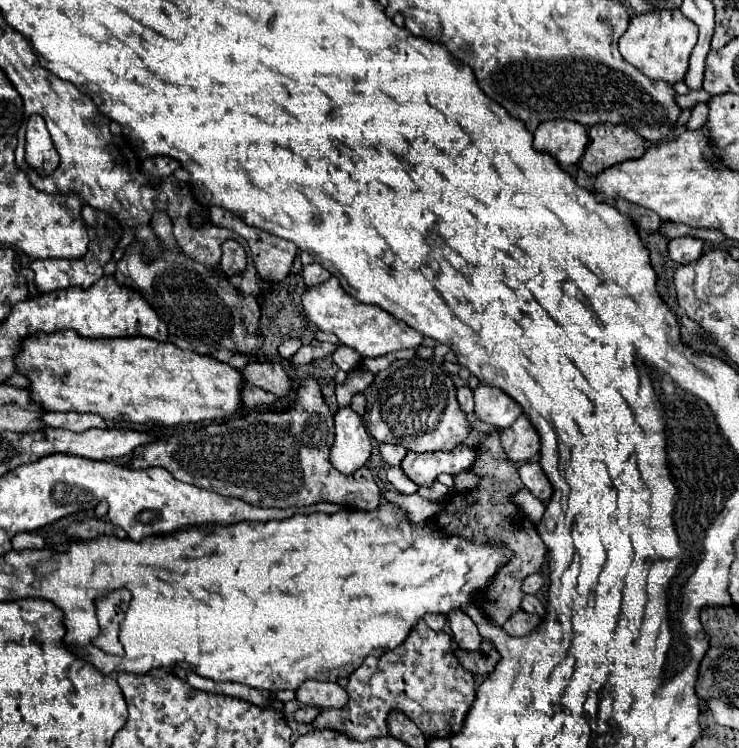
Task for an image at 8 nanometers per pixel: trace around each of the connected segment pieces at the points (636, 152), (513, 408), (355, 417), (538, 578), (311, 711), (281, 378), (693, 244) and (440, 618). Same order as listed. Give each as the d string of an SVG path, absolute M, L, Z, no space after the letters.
M598 123L588 129L588 137L590 141L580 161L588 175L598 175L626 159L638 159L646 151L646 141L624 125Z
M480 383L474 389L474 401L478 417L490 425L496 425L498 429L510 427L522 413L522 407L498 387Z
M350 407L338 409L334 417L334 445L330 451L330 463L340 473L352 473L366 465L372 455L370 435L362 423L362 417Z
M534 573L534 575L526 577L526 581L524 581L524 591L526 591L528 595L536 595L542 587L544 587L544 577L542 577L542 573Z
M302 705L294 713L294 721L298 721L298 723L310 723L310 721L314 721L314 717L318 713L320 713L318 707L306 707L306 705Z
M252 361L248 363L242 371L242 377L246 383L256 385L268 393L274 395L286 395L292 391L290 379L284 373L280 363L260 363L260 361Z
M694 237L672 239L668 243L668 257L676 265L688 265L688 263L696 261L702 255L702 249L704 249L704 241L702 239L694 239Z
M428 613L428 615L424 615L424 621L426 621L426 625L432 627L432 629L444 629L444 625L446 625L446 615L444 615L444 613Z

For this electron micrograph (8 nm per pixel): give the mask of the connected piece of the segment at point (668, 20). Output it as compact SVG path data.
M680 9L654 11L650 15L634 15L626 33L620 37L622 57L640 69L650 79L662 79L666 83L678 83L688 69L688 57L698 39L698 27L682 15Z

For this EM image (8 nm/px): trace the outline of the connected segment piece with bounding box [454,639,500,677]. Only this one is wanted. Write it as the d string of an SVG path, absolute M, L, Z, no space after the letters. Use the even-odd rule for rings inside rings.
M484 639L478 651L464 651L464 649L456 649L454 651L456 659L460 661L460 665L470 671L472 675L490 675L496 667L496 663L500 661L500 655L494 647L492 641Z

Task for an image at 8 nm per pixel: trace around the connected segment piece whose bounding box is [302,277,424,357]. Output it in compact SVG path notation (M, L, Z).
M330 277L326 283L308 287L306 293L302 295L302 307L308 317L318 329L334 333L340 343L354 347L362 357L380 357L390 351L398 349L410 349L410 347L420 347L424 341L424 335L408 327L404 321L392 317L384 309L376 305L366 305L360 303L358 299L352 299L338 283L336 277Z

